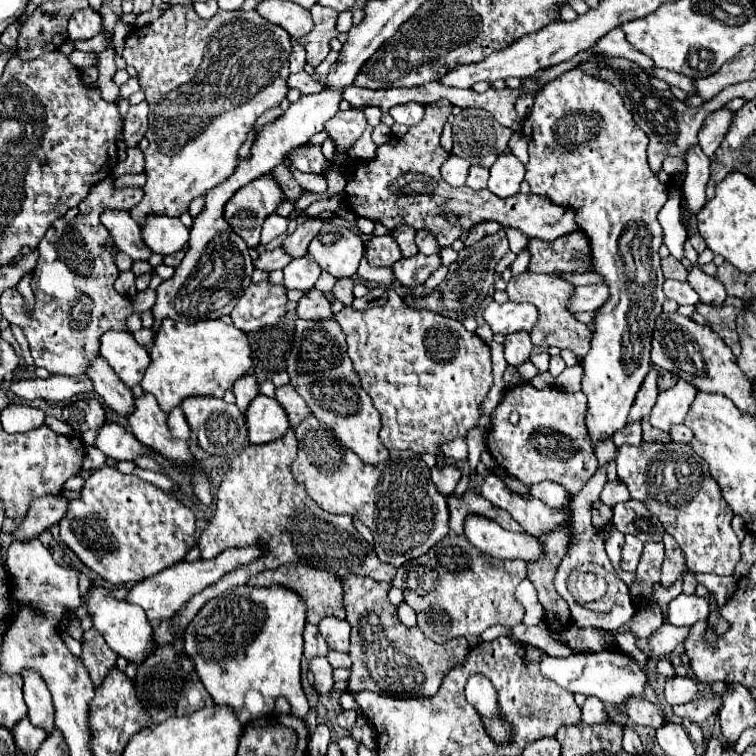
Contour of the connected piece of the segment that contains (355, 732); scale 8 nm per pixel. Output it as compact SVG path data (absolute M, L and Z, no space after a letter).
M360 715L358 717L358 723L356 723L356 729L350 729L348 735L352 735L358 743L366 745L368 749L376 749L376 733L372 729L372 725Z

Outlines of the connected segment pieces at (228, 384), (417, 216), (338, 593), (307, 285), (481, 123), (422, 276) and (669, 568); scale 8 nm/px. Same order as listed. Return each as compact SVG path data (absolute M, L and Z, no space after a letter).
M166 319L148 353L152 361L140 385L156 397L164 413L170 413L188 397L222 399L224 393L232 389L234 381L248 375L252 369L252 347L246 333L220 319L192 325L180 325Z
M444 99L424 105L424 119L418 125L410 127L402 137L392 135L388 143L376 149L376 157L370 163L358 165L350 179L346 175L348 203L356 215L372 219L374 223L382 221L388 229L398 225L426 229L436 237L440 247L450 247L452 241L468 233L472 225L486 219L498 221L502 227L516 227L528 237L542 241L554 241L562 235L580 231L576 213L570 207L550 201L548 197L518 193L502 199L494 193L478 193L470 187L454 189L446 185L446 181L440 177L440 165L450 157L450 151L440 145L440 135L450 113L452 103Z
M280 565L278 569L272 571L262 571L256 577L248 579L248 585L258 585L258 587L270 587L270 585L282 585L286 589L292 589L294 593L300 595L300 599L306 603L306 619L310 623L320 623L320 619L334 615L338 619L344 619L344 605L342 605L342 581L336 579L334 575L312 569L306 565Z
M308 255L306 257L300 257L300 259L292 259L284 267L284 285L286 285L286 289L308 291L318 281L320 271L322 269Z
M462 109L452 123L452 153L472 165L490 167L508 147L512 129L496 123L484 109Z
M414 255L408 259L400 259L392 265L392 273L394 277L406 285L406 287L416 287L420 283L424 283L432 271L436 271L440 267L440 257L438 255Z
M664 533L664 545L666 545L666 559L662 563L660 583L664 587L670 587L676 581L676 577L686 571L686 561L682 549L676 545L676 541L672 541L672 535Z

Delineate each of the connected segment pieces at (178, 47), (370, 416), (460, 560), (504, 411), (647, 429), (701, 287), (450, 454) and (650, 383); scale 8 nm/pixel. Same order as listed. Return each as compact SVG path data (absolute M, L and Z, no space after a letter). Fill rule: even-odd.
M172 5L168 11L162 13L160 19L156 19L150 25L144 27L136 27L130 31L130 35L126 37L126 45L124 45L124 59L126 63L132 63L134 69L138 71L138 79L140 79L140 89L146 95L146 101L150 105L150 129L146 133L146 139L150 141L150 147L146 149L146 185L144 189L144 199L140 201L140 205L136 205L134 209L130 209L130 217L138 223L144 225L148 221L150 215L166 215L166 217L180 217L182 213L188 211L188 205L196 199L196 197L204 197L206 191L210 191L212 187L220 185L222 181L226 181L228 175L232 175L232 169L236 167L236 159L238 159L238 149L240 145L246 141L246 133L250 131L250 127L256 123L256 119L270 107L278 105L284 97L286 97L286 79L290 75L288 71L288 57L290 57L290 37L288 33L284 33L284 29L280 29L278 25L268 25L266 21L262 21L262 17L258 17L256 11L218 11L210 21L202 19L192 5Z
M296 319L294 347L286 371L292 387L304 397L314 417L326 423L344 447L352 449L368 465L378 465L388 459L388 449L378 437L380 415L352 371L352 361L346 355L346 339L336 321Z
M450 531L428 553L406 561L392 585L404 591L404 601L416 611L418 629L428 639L446 643L454 637L482 635L492 625L514 627L522 623L524 607L514 599L514 589L522 579L526 579L526 561L492 559Z
M532 385L506 389L494 411L494 423L486 445L496 463L522 483L534 485L548 479L560 483L570 495L580 491L598 469L592 441L588 441L588 429L584 425L584 393L580 391L566 393L558 387L540 391ZM512 411L520 415L516 425L508 421Z
M648 421L642 423L642 439L646 439L646 441L662 441L662 443L668 443L668 441L670 441L668 433L658 431L656 427L648 425Z
M698 265L692 267L692 271L688 275L688 283L696 289L702 303L708 303L708 305L714 305L714 307L724 305L724 301L726 301L724 285L716 277L704 275Z
M454 439L452 443L446 443L442 445L442 451L448 459L454 459L454 461L460 461L460 459L468 459L468 445L466 445L466 439Z
M656 367L650 369L648 377L644 379L644 385L640 387L638 391L638 397L630 409L630 415L628 415L628 423L634 423L634 421L642 421L642 419L648 419L654 405L656 405L656 397L658 397L658 387L656 387L656 377L658 377L658 371Z

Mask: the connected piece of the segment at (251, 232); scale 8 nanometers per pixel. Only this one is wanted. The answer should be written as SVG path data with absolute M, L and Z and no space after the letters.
M268 173L236 191L236 197L228 201L224 209L226 221L246 241L248 247L256 247L264 219L274 213L286 201L278 181Z

